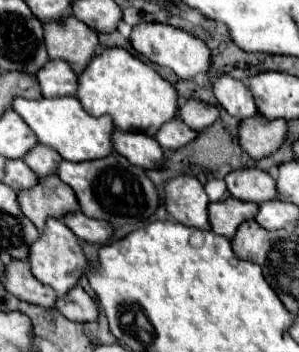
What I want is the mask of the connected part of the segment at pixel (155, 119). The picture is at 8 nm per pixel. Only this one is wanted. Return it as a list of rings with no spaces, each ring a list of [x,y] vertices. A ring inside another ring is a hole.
[[[110,47],[98,51],[88,67],[78,75],[78,101],[92,117],[110,115],[122,131],[140,131],[154,135],[166,121],[176,117],[178,93],[150,65],[128,53],[126,49]]]

